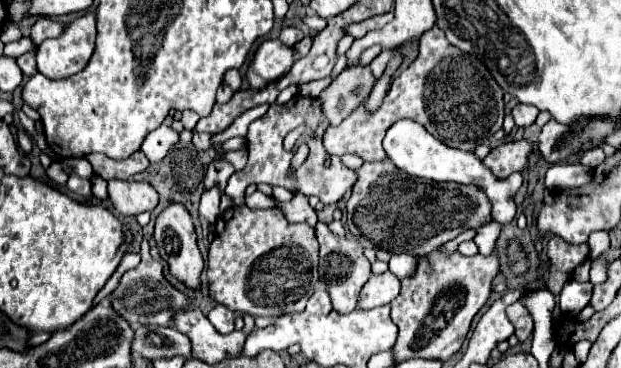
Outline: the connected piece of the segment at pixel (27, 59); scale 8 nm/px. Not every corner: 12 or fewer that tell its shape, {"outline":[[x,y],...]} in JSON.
{"outline":[[34,51],[20,55],[20,69],[26,77],[36,73]]}

